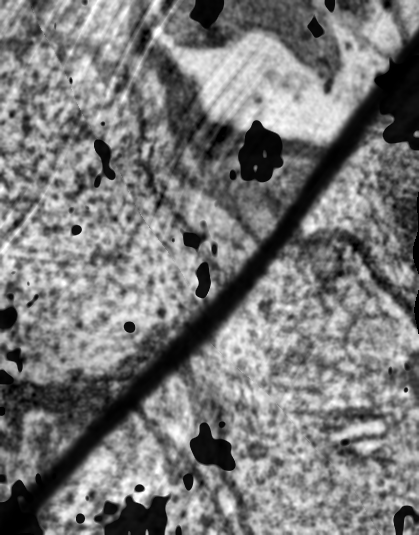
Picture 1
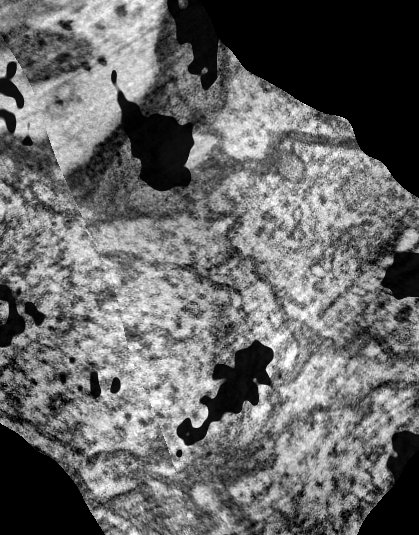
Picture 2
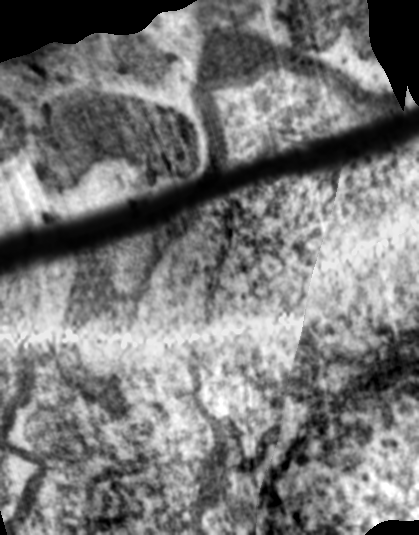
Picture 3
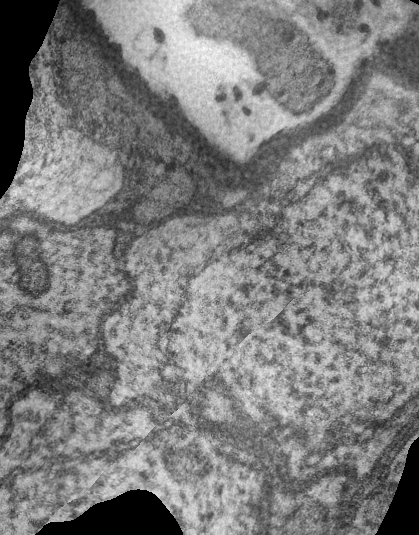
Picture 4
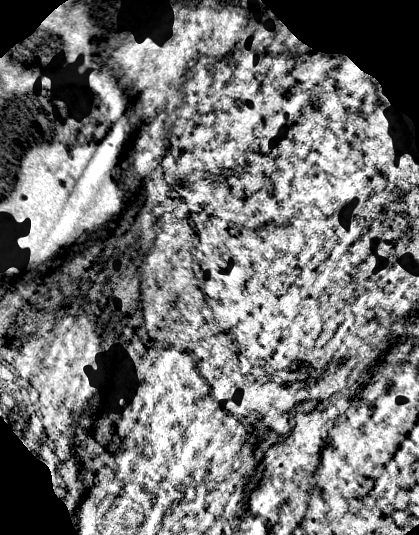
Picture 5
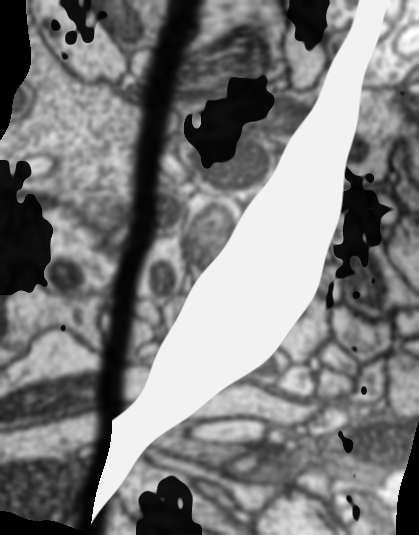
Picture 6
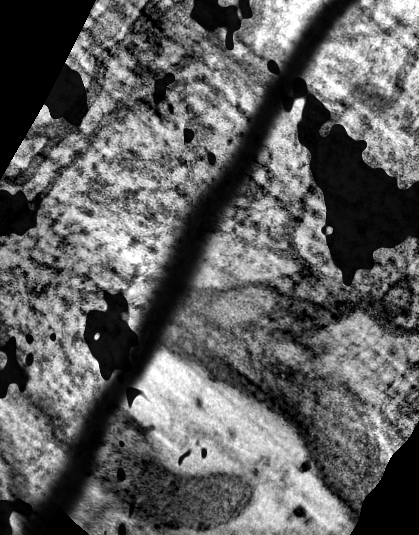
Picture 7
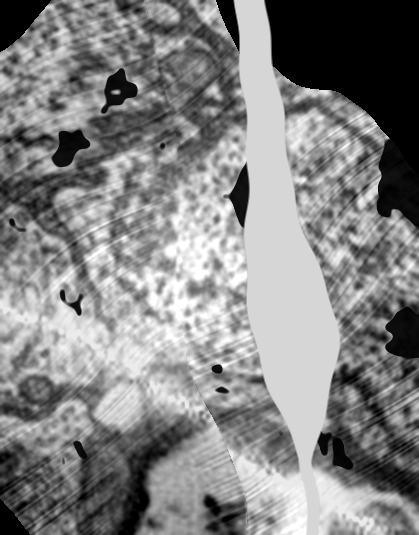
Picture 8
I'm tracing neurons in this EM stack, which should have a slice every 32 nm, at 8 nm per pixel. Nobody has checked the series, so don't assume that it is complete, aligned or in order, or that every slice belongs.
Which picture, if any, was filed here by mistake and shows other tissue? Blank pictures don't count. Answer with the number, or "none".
6

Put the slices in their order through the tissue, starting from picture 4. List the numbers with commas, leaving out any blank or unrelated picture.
4, 3, 5, 7, 1, 2, 8

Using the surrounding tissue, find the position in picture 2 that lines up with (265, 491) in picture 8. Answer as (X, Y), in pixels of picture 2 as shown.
(71, 124)

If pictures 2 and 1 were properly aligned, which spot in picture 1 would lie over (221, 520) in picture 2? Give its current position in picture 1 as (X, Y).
(30, 455)

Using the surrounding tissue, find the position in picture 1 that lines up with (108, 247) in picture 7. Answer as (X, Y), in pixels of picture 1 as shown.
(11, 220)

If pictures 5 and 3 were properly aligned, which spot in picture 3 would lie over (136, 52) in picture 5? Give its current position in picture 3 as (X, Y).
(228, 99)

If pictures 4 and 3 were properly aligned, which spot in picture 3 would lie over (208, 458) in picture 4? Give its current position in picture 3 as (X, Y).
(360, 424)

